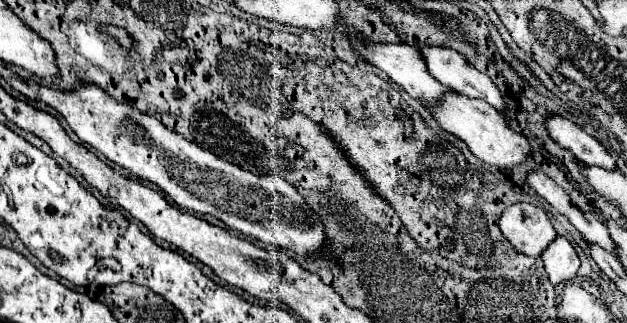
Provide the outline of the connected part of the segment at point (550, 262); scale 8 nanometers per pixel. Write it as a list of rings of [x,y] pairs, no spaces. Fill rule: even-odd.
[[[558,236],[554,242],[550,242],[550,246],[542,252],[542,262],[544,262],[546,274],[550,276],[550,282],[554,286],[576,278],[576,272],[580,268],[580,258],[578,258],[576,250],[562,236]]]

